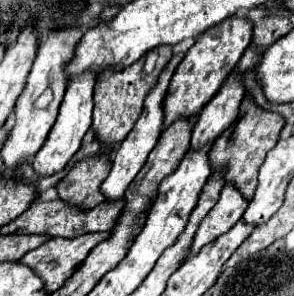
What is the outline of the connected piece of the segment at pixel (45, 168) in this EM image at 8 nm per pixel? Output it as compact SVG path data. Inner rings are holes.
M90 71L68 83L64 101L60 105L58 119L56 119L52 131L48 133L48 139L46 139L44 147L34 155L34 161L32 161L32 167L38 175L48 177L48 175L60 173L66 167L66 163L72 159L72 155L80 149L82 137L86 135L86 131L92 125L92 91L94 91L94 83L96 83L96 79L92 77Z

